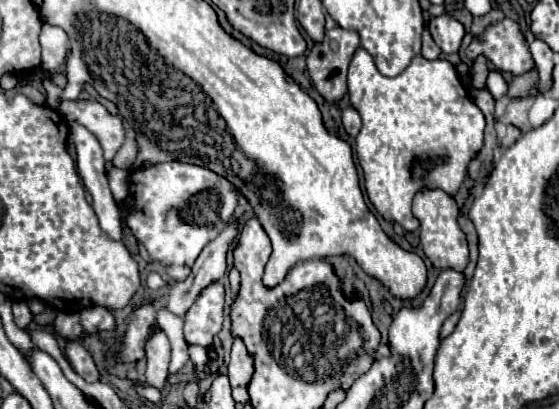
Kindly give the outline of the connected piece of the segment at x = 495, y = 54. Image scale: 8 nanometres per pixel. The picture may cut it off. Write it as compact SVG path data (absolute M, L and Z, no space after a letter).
M512 18L490 24L480 36L474 36L470 46L466 48L466 56L470 60L486 56L494 70L502 74L506 72L510 76L520 76L534 68L534 60L520 24Z

